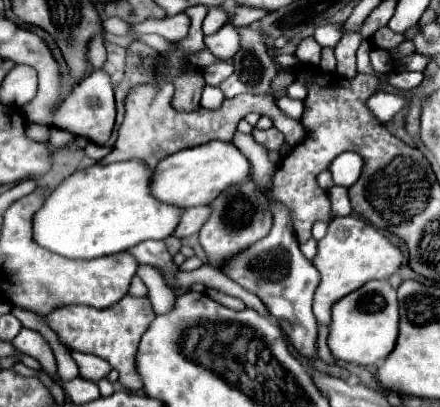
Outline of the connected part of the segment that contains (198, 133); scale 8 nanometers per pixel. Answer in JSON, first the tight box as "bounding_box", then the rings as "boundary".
{"bounding_box":[101,67,307,167],"boundary":[[[279,67],[273,83],[271,83],[271,89],[267,95],[239,95],[239,97],[233,97],[233,99],[225,99],[223,105],[217,109],[217,111],[211,111],[211,109],[203,109],[199,107],[197,111],[191,111],[191,113],[179,113],[179,111],[173,111],[171,107],[171,95],[173,95],[173,85],[165,79],[157,79],[153,77],[153,81],[149,85],[143,85],[143,87],[137,87],[129,93],[127,97],[127,103],[125,103],[125,121],[119,129],[119,137],[117,137],[117,143],[115,143],[115,149],[111,155],[107,155],[101,163],[115,163],[115,161],[129,161],[129,159],[143,159],[149,167],[157,167],[157,163],[161,159],[165,159],[167,155],[173,155],[181,149],[187,149],[187,147],[197,147],[197,145],[203,145],[207,141],[213,141],[213,139],[219,139],[219,141],[231,141],[233,139],[233,133],[237,131],[237,123],[247,115],[247,113],[263,113],[267,117],[271,117],[273,125],[285,135],[287,143],[291,147],[299,145],[307,131],[305,127],[301,125],[299,119],[291,119],[287,117],[279,107],[277,107],[277,93],[281,89],[287,89],[289,83],[295,81],[295,73],[287,67]]]}

